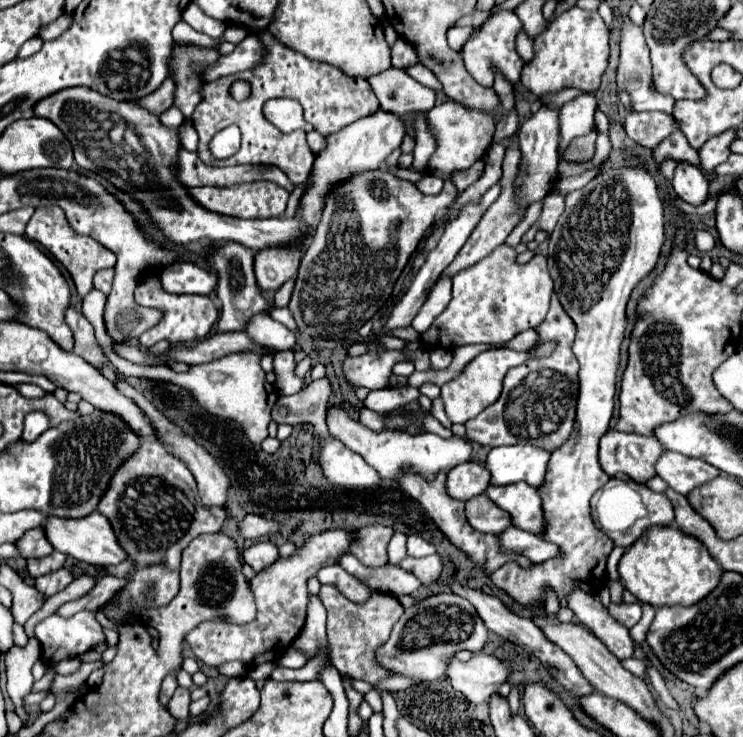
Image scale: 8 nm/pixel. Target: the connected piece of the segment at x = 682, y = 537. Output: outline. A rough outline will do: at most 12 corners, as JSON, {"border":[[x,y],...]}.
{"border":[[651,528],[619,562],[643,604],[693,606],[723,570],[679,528]]}

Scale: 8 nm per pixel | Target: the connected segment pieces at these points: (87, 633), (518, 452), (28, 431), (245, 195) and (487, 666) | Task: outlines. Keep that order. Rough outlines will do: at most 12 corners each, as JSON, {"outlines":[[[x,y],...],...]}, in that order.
{"outlines":[[[95,612],[37,624],[45,664],[81,656],[105,640]],[[499,446],[487,456],[491,484],[541,486],[549,452]],[[43,410],[25,416],[21,440],[35,440],[49,428],[49,418]],[[269,182],[187,191],[235,218],[277,218],[289,192]],[[479,652],[449,658],[445,676],[469,702],[487,702],[509,666]]]}

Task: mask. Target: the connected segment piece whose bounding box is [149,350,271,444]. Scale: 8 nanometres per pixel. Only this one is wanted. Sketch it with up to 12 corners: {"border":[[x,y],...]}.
{"border":[[233,352],[189,372],[151,366],[199,406],[267,438],[261,352]]}

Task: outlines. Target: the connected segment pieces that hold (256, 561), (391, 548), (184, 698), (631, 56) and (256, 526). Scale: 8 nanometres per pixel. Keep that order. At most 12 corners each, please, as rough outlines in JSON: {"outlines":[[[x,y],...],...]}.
{"outlines":[[[257,542],[241,552],[257,572],[279,558],[277,546],[271,542]],[[401,532],[391,536],[387,554],[397,564],[407,556],[407,536]],[[177,686],[169,714],[177,720],[189,718],[189,690]],[[623,20],[617,86],[631,110],[673,110],[651,84],[643,30]],[[255,514],[239,522],[239,534],[257,540],[279,530],[279,524]]]}

